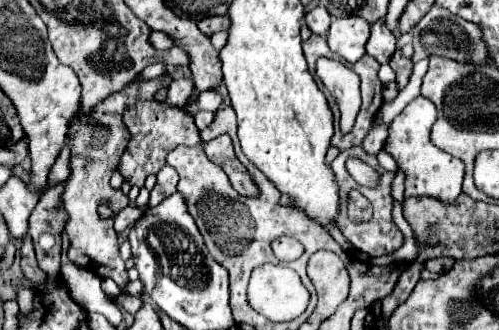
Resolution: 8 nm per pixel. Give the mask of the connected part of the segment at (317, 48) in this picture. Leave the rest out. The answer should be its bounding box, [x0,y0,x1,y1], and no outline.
[303,35,329,75]

